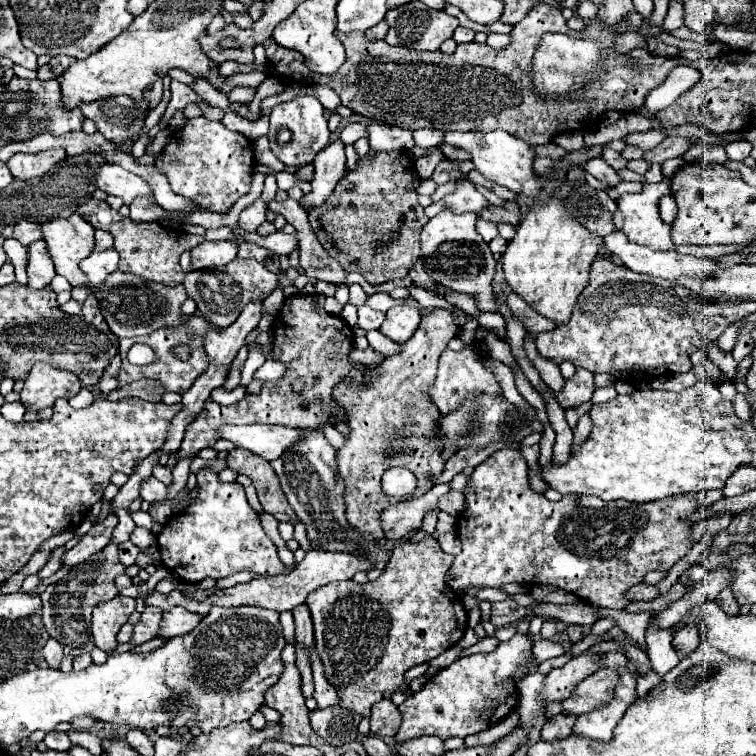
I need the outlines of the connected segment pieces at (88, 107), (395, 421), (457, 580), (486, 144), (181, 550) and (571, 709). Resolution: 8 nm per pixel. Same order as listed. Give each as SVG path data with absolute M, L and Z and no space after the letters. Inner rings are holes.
M113 96L81 104L81 112L85 118L93 120L97 130L111 142L123 142L125 138L137 140L147 116L147 110L135 108L129 96Z
M435 308L429 314L423 316L417 332L411 340L403 344L403 350L393 356L385 356L379 364L371 366L355 366L351 374L341 380L341 384L333 390L333 400L341 410L345 410L345 424L349 426L349 432L343 436L343 448L337 450L337 474L345 482L345 514L347 522L355 532L361 532L363 536L371 536L373 540L383 540L385 532L381 528L381 512L393 504L399 504L401 498L385 496L381 490L381 476L385 470L391 467L408 468L415 474L418 485L413 497L419 497L430 490L435 483L433 479L439 476L445 462L437 450L427 451L427 444L439 444L445 448L447 437L440 437L439 417L440 412L435 404L427 398L427 388L433 384L437 374L437 364L441 352L447 348L447 342L459 334L459 326L455 322L453 310L447 308ZM403 424L418 426L418 443L413 437L409 437L410 443L405 441L388 442L388 437L401 428ZM389 448L404 449L404 454L396 457L385 457Z
M503 448L499 452L493 452L485 462L481 462L475 472L469 476L469 484L473 490L465 492L467 498L467 510L463 512L463 516L459 516L459 524L457 524L457 536L463 544L463 552L459 556L455 556L453 566L447 572L447 584L451 590L455 592L463 592L467 588L481 588L481 586L493 586L493 588L501 588L509 582L519 582L519 584L555 584L567 592L573 592L577 598L583 598L585 602L593 604L593 606L601 606L601 608L615 608L615 610L623 610L629 600L623 598L625 590L639 584L643 580L643 576L651 570L659 570L659 572L669 572L671 566L681 560L695 544L693 540L693 528L689 524L689 516L693 512L697 512L697 508L701 508L703 502L703 492L701 494L681 494L681 496L673 496L667 500L659 500L659 502L647 502L647 504L637 504L637 502L625 502L625 500L615 500L615 502L603 502L597 496L577 496L577 494L567 494L563 496L559 502L551 502L547 500L543 494L537 494L529 488L529 480L527 480L527 464L525 458L521 456L519 450L513 448Z
M493 130L493 132L447 132L443 136L443 142L453 146L453 148L465 148L471 156L471 162L475 164L475 170L479 170L485 178L489 178L495 184L507 186L513 192L523 192L525 196L539 196L539 192L543 190L543 182L539 180L539 176L533 172L533 150L531 146L521 140L515 138L509 132L501 132L501 130Z
M201 470L197 472L197 486L197 500L185 512L171 516L157 538L161 560L173 576L185 582L201 582L203 578L219 580L241 570L251 570L261 576L289 572L277 556L277 546L263 532L257 512L247 502L239 482L225 484L215 472Z
M613 670L595 672L593 676L585 678L581 684L577 684L577 688L571 692L571 696L561 702L561 712L571 714L571 716L589 712L591 708L595 708L611 698L611 688L615 686L615 682L617 682L617 676Z

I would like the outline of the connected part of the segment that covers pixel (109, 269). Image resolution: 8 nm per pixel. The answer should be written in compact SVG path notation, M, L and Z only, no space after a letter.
M113 248L105 250L105 252L91 252L81 262L81 270L89 278L89 290L91 292L101 290L101 284L105 284L105 278L117 270L117 262L119 262L119 256Z

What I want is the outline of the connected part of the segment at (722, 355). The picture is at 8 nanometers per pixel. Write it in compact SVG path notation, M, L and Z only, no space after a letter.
M709 342L709 344L705 346L705 350L707 350L707 356L713 360L713 364L717 364L717 366L725 372L727 380L733 382L733 378L735 378L735 370L737 370L737 362L733 360L731 352L723 352L723 350L719 348L717 342Z

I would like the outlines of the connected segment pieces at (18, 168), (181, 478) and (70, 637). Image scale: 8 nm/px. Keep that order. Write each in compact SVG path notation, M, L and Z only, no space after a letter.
M51 148L51 150L43 150L37 154L15 154L13 158L9 158L7 166L11 170L11 174L19 180L31 180L37 176L43 176L51 166L55 166L59 160L65 158L65 150L63 148Z
M191 456L189 458L181 458L175 466L173 466L173 484L169 486L169 494L167 498L171 496L177 496L179 490L187 484L187 476L189 476L189 466L191 466Z
M109 542L109 546L105 546L101 552L93 554L85 564L71 568L71 572L63 580L49 584L47 590L41 594L43 624L49 632L49 636L63 644L65 654L79 656L79 654L87 654L95 648L95 644L91 640L91 610L97 602L111 600L113 596L119 594L119 590L115 588L115 576L125 574L125 570L127 568L119 562L119 544Z

